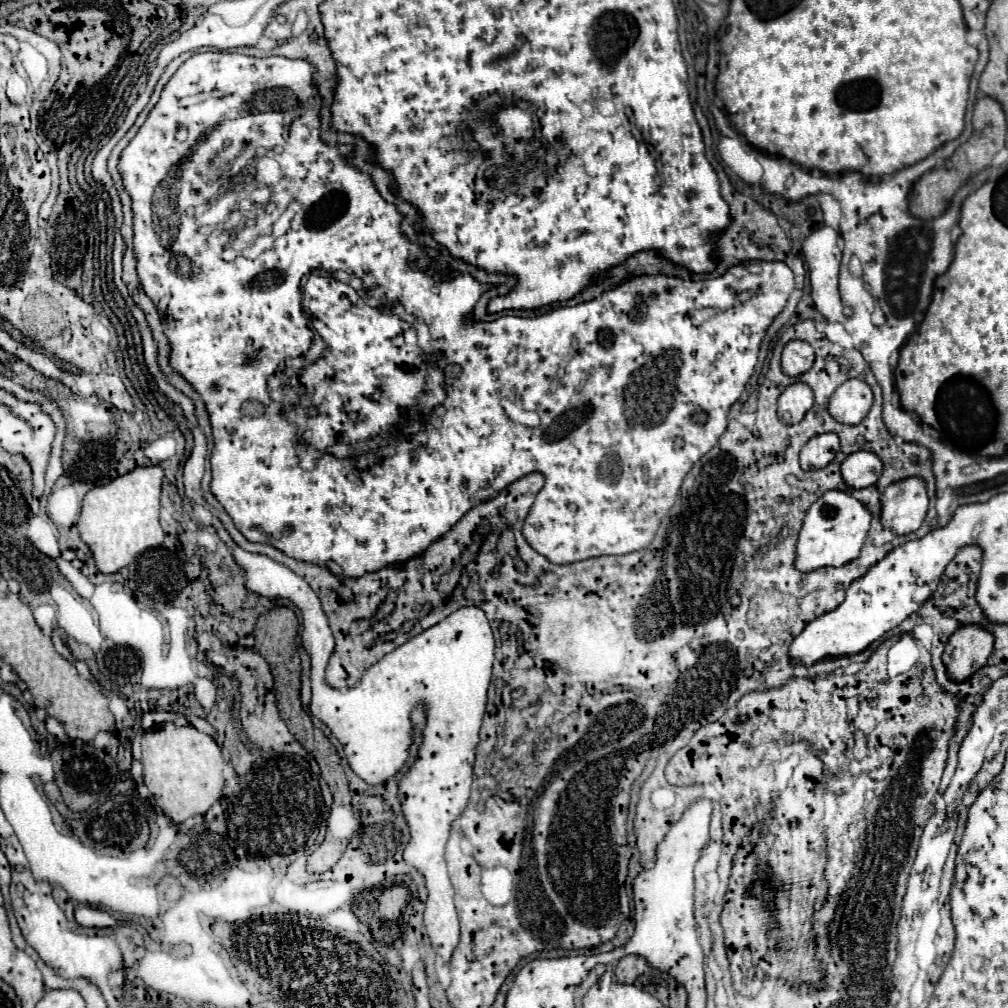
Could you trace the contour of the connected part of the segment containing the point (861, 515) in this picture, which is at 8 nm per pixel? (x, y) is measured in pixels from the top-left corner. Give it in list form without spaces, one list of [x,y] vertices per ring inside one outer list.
[[[828,491],[806,511],[798,543],[794,567],[802,573],[820,569],[820,567],[842,567],[848,561],[860,555],[860,549],[866,541],[870,529],[870,511],[856,501],[850,493]]]

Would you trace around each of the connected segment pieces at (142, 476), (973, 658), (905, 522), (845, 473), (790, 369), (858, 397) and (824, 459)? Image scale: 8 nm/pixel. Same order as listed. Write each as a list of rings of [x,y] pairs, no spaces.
[[[158,465],[136,467],[134,471],[86,493],[78,519],[78,533],[90,547],[100,573],[116,573],[122,567],[130,565],[132,559],[144,549],[162,545],[164,531],[158,515],[162,477],[164,471]]]
[[[978,625],[960,627],[948,641],[944,649],[944,665],[952,681],[968,681],[972,673],[986,665],[988,655],[992,653],[994,637]]]
[[[920,477],[896,481],[884,489],[880,503],[880,521],[884,529],[890,529],[894,535],[908,535],[922,525],[928,509],[924,481]]]
[[[858,451],[844,459],[842,463],[842,479],[848,487],[864,489],[874,485],[880,479],[882,461],[872,451]]]
[[[790,341],[782,351],[782,371],[790,377],[806,373],[814,365],[814,349],[806,341]]]
[[[848,379],[830,397],[828,413],[844,425],[858,425],[870,407],[872,389],[862,379]]]
[[[822,433],[812,437],[800,451],[800,467],[804,471],[822,469],[828,463],[834,461],[834,455],[838,451],[838,435],[836,433]]]

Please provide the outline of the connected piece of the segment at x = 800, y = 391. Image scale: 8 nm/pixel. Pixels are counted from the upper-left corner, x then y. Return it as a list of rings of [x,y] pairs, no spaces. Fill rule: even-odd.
[[[794,383],[786,387],[778,399],[778,417],[788,425],[800,423],[802,417],[810,411],[812,403],[814,403],[812,389],[806,383]]]

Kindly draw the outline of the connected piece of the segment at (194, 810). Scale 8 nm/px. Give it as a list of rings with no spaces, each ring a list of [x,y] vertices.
[[[166,723],[158,729],[146,731],[142,737],[144,785],[150,789],[156,807],[174,825],[182,825],[194,815],[204,815],[222,795],[224,765],[222,751],[210,735],[196,731],[196,727],[174,727]]]

